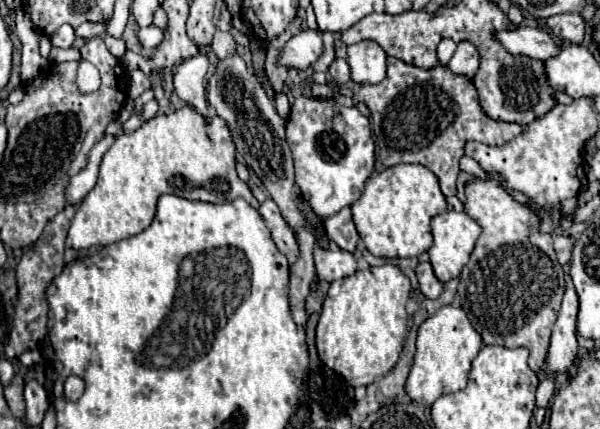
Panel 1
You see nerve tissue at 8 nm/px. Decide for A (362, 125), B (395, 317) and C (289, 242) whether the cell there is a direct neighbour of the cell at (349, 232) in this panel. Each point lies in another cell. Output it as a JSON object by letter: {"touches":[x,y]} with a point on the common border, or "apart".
{"A":{"touches":[337,212]},"B":"apart","C":"apart"}

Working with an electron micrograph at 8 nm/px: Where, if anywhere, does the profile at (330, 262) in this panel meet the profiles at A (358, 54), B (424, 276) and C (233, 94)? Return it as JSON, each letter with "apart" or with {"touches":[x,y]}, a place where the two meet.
{"A":"apart","B":"apart","C":{"touches":[314,262]}}

